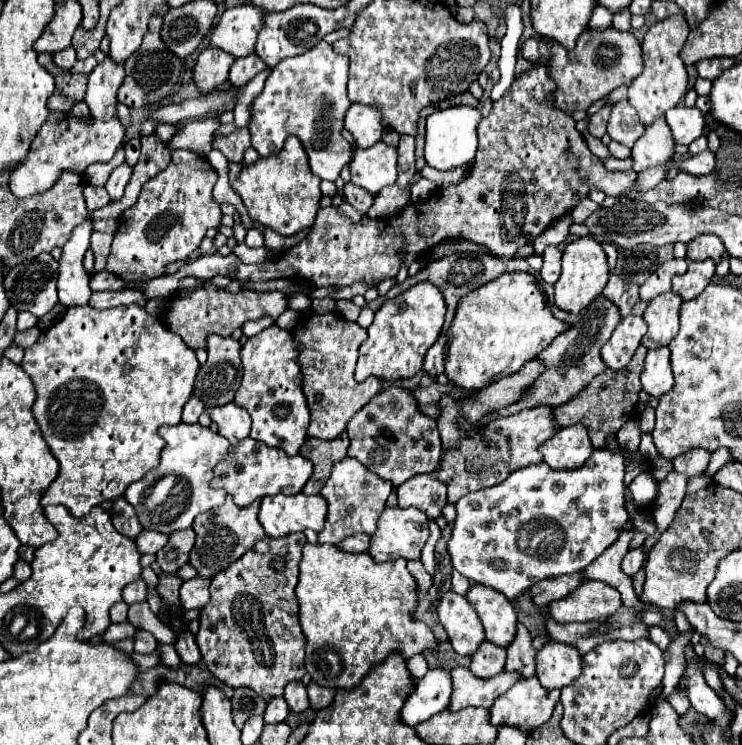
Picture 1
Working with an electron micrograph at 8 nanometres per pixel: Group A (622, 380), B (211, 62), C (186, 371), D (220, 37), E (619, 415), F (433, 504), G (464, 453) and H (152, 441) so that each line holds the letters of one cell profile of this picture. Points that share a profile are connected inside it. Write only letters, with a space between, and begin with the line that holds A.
A E
B
C H
D
F
G

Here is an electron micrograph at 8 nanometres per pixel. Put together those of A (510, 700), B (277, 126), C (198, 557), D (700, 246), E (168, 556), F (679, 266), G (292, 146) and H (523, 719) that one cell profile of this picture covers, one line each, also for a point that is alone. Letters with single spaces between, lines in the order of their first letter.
A H
B
C
D
E
F
G

